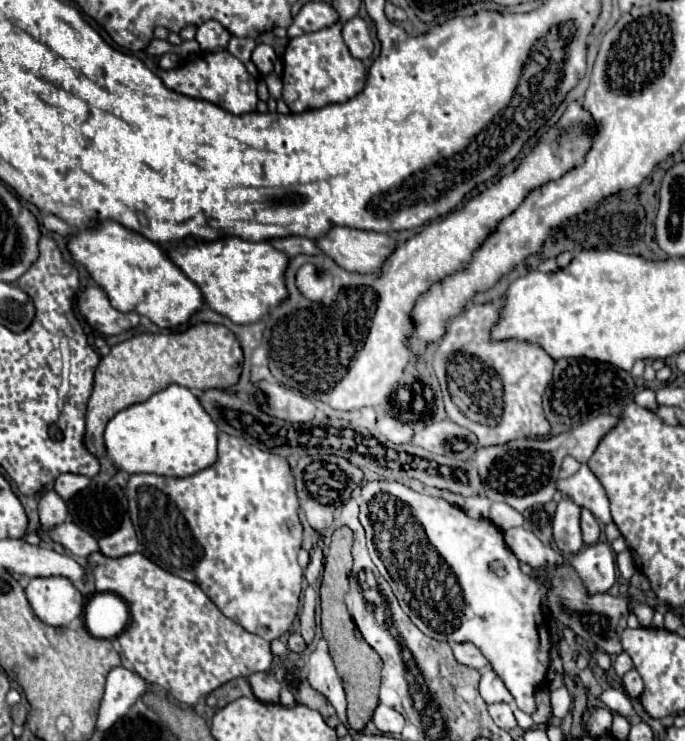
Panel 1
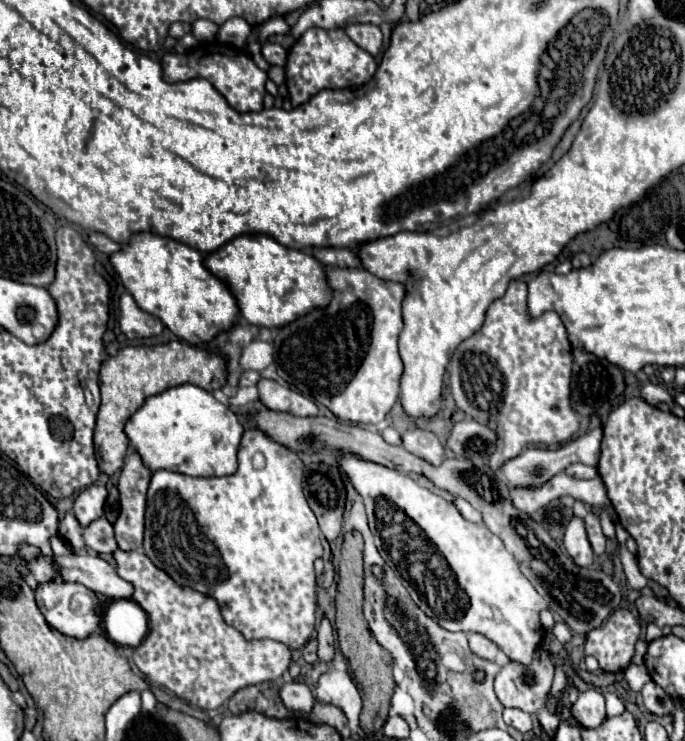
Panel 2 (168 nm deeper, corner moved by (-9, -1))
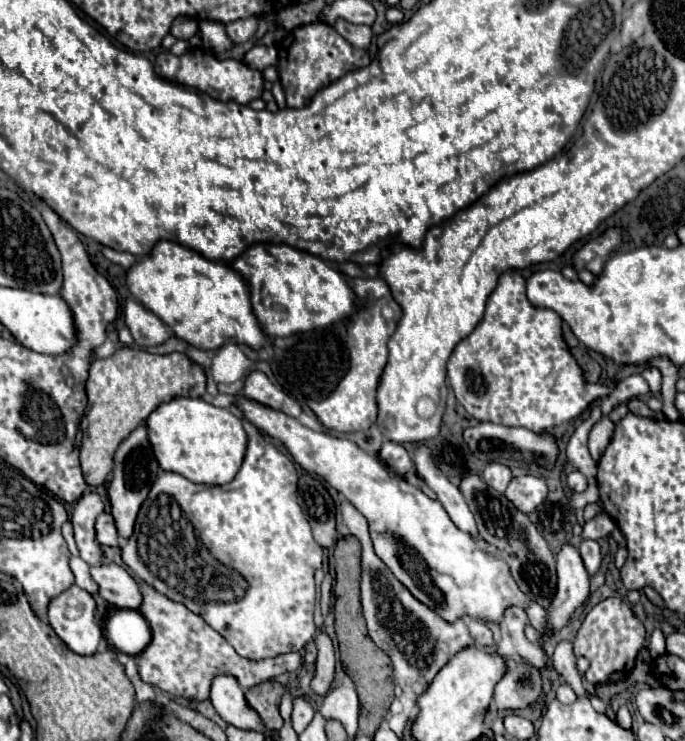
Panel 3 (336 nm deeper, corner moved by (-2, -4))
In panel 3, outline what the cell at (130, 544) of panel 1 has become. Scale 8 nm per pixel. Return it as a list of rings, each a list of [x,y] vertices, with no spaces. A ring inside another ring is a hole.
[[[139,425],[135,431],[131,431],[131,435],[119,445],[117,453],[115,453],[115,469],[113,469],[113,479],[109,485],[109,501],[111,501],[111,513],[115,517],[117,523],[117,531],[123,539],[129,539],[129,535],[133,533],[133,525],[135,525],[135,517],[139,513],[141,503],[145,501],[151,485],[157,475],[159,475],[161,467],[153,455],[149,437],[147,437],[147,425]]]

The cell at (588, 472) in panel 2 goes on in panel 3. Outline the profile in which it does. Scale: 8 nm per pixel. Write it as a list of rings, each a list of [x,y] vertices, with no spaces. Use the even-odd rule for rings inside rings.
[[[573,471],[573,473],[567,475],[567,485],[569,485],[575,493],[583,493],[583,491],[587,489],[587,479],[585,479],[583,473]]]

